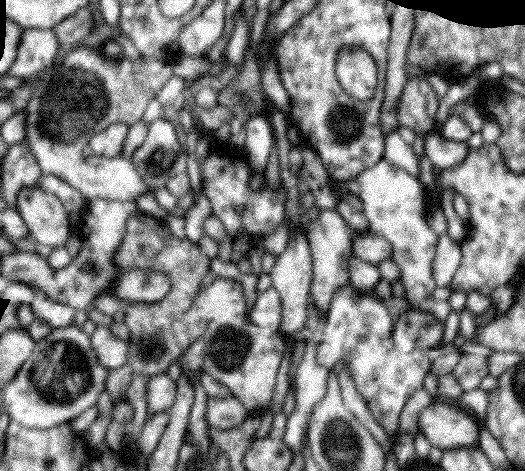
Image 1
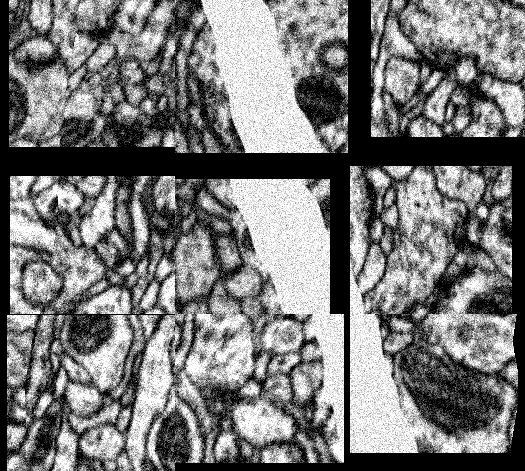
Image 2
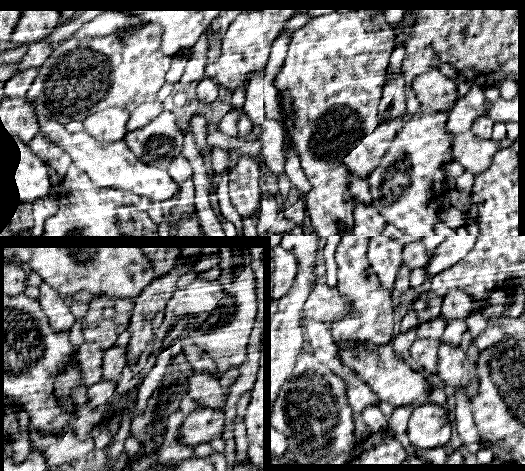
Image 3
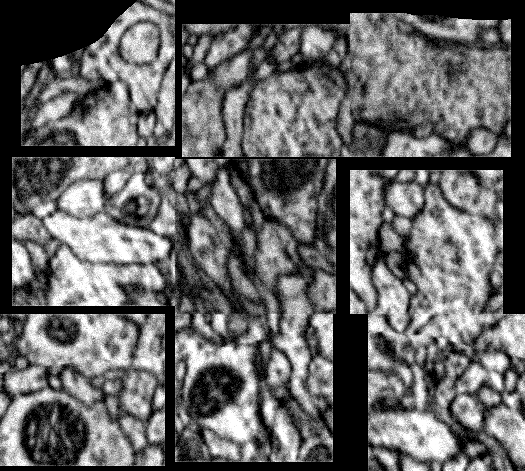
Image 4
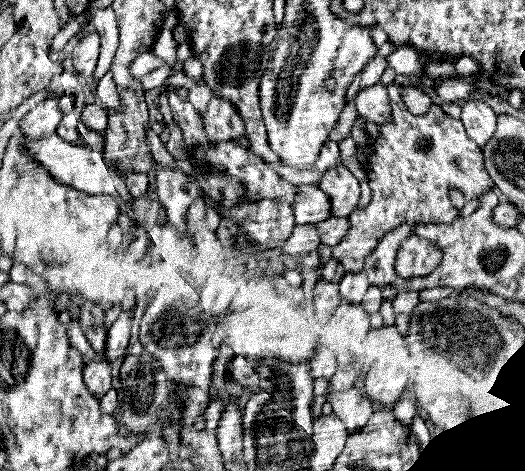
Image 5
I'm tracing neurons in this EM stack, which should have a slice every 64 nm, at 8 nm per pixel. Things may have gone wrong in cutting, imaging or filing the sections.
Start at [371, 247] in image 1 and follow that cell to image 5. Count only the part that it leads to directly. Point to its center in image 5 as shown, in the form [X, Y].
[312, 206]

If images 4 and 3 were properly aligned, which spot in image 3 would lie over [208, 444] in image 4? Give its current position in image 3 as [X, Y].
[198, 363]

